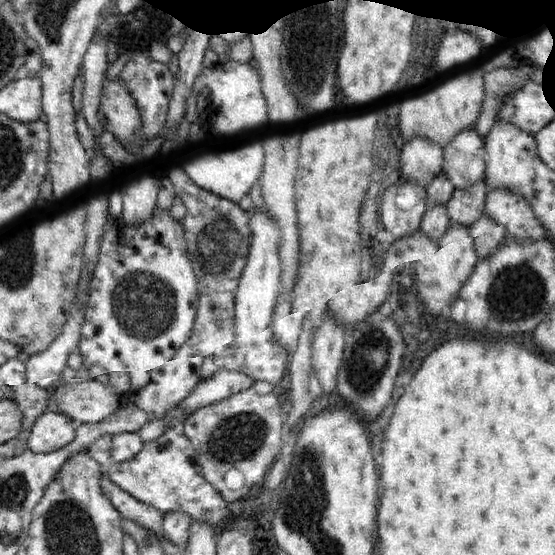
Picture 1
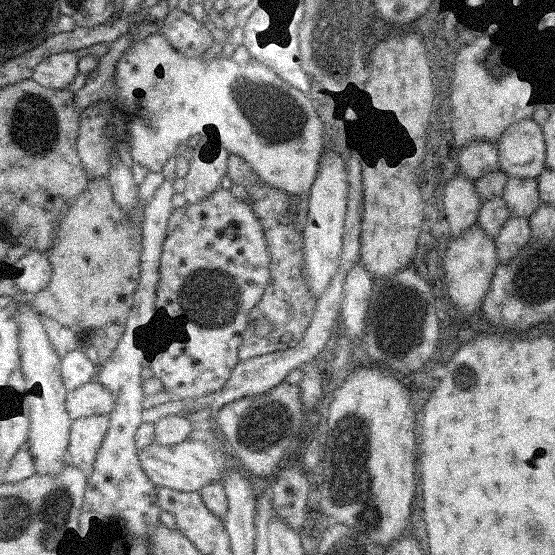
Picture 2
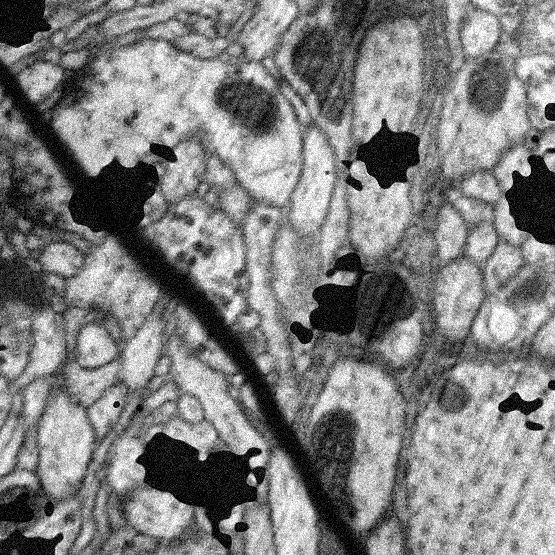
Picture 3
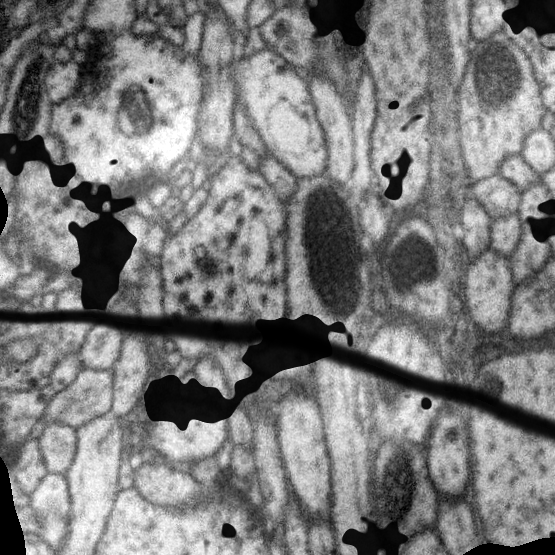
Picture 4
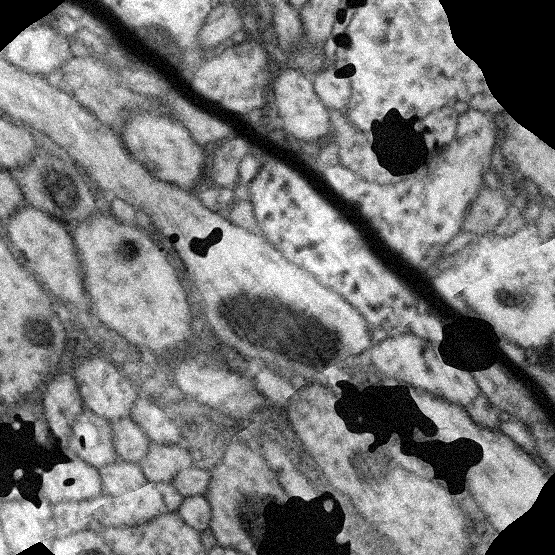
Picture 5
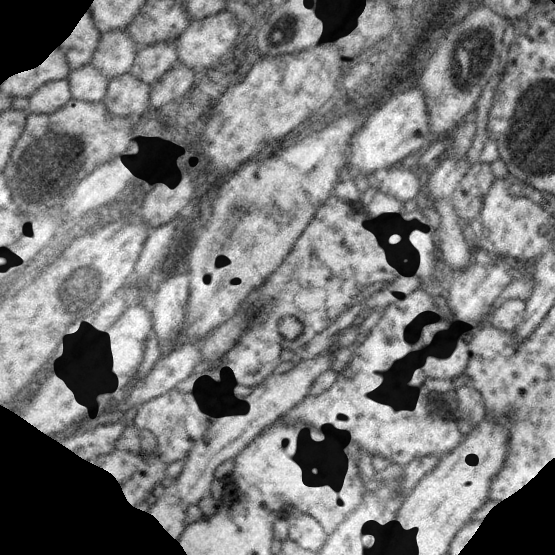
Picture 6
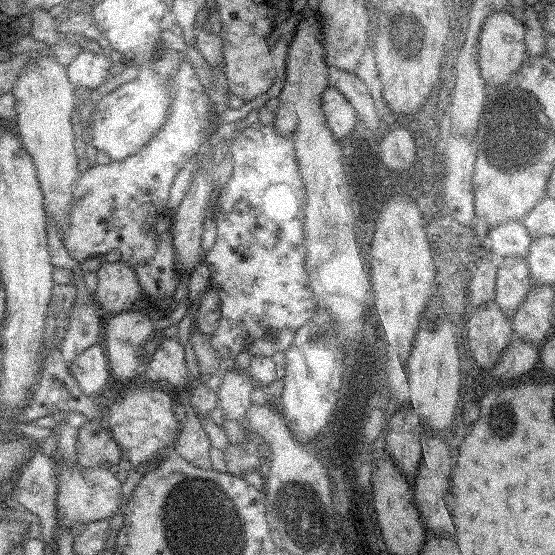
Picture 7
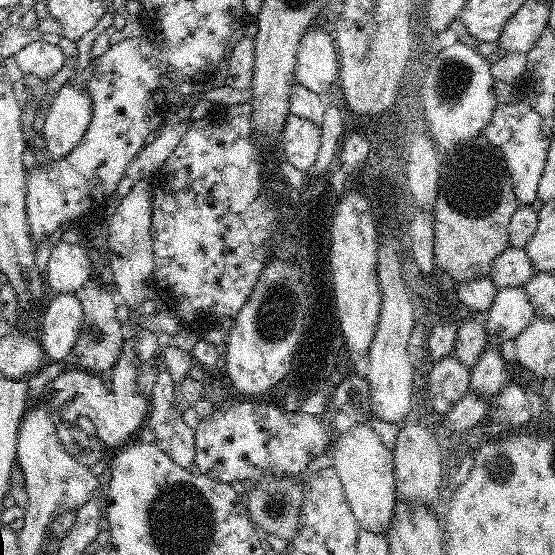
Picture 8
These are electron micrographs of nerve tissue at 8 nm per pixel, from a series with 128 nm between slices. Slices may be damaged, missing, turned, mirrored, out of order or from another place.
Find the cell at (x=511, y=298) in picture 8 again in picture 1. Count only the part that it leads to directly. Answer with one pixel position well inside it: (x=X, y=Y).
(x=463, y=209)

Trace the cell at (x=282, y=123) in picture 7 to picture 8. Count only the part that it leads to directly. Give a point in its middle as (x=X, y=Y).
(x=240, y=68)

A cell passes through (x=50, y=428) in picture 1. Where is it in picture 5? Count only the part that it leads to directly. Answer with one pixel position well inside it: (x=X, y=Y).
(x=305, y=118)

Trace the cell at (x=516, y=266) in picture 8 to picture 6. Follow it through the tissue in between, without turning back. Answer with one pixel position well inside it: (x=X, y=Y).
(x=88, y=83)

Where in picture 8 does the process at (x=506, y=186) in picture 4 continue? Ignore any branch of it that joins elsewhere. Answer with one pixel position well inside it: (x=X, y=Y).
(x=479, y=297)

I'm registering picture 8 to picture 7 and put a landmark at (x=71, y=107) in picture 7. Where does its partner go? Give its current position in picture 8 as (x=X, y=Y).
(x=16, y=99)

